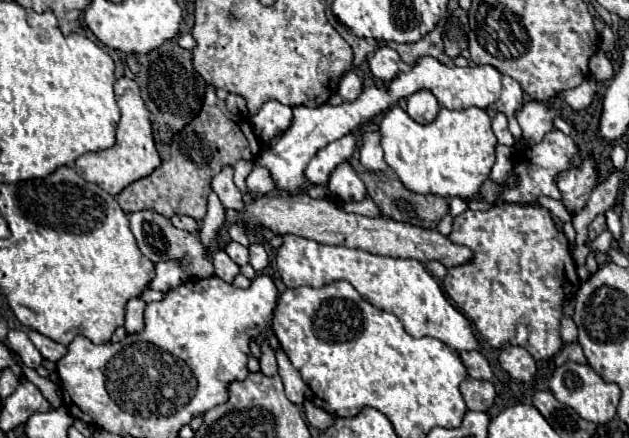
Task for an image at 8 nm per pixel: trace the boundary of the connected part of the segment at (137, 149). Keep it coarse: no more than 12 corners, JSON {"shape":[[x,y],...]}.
{"shape":[[114,83],[114,147],[76,159],[78,175],[118,195],[160,165],[138,85]]}

